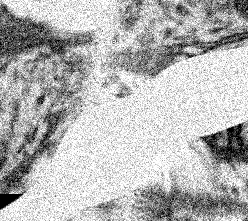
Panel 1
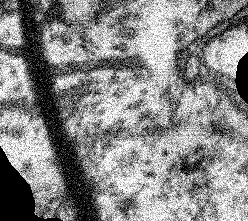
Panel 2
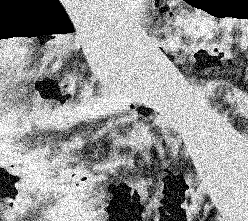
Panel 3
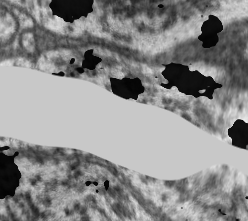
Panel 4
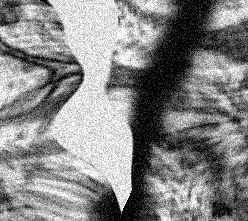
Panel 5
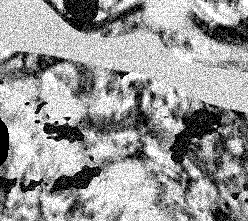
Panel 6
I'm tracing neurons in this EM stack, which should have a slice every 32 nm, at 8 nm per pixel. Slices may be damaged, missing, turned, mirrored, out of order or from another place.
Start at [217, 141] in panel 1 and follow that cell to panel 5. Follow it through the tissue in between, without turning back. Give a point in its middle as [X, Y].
[69, 82]

